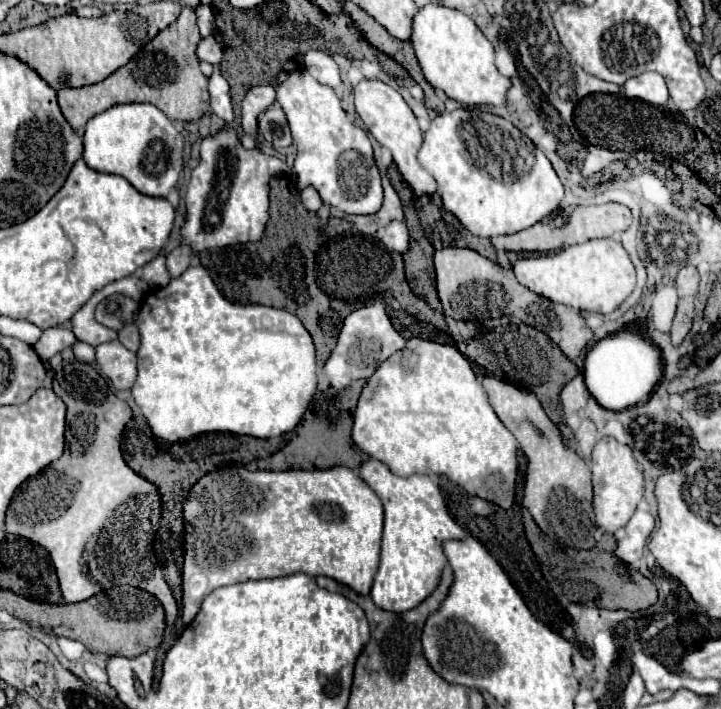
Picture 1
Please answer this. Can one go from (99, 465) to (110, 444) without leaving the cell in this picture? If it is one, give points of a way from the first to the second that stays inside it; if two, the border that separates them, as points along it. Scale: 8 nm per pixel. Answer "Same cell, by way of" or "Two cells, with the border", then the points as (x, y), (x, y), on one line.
Same cell, by way of (99, 454)

